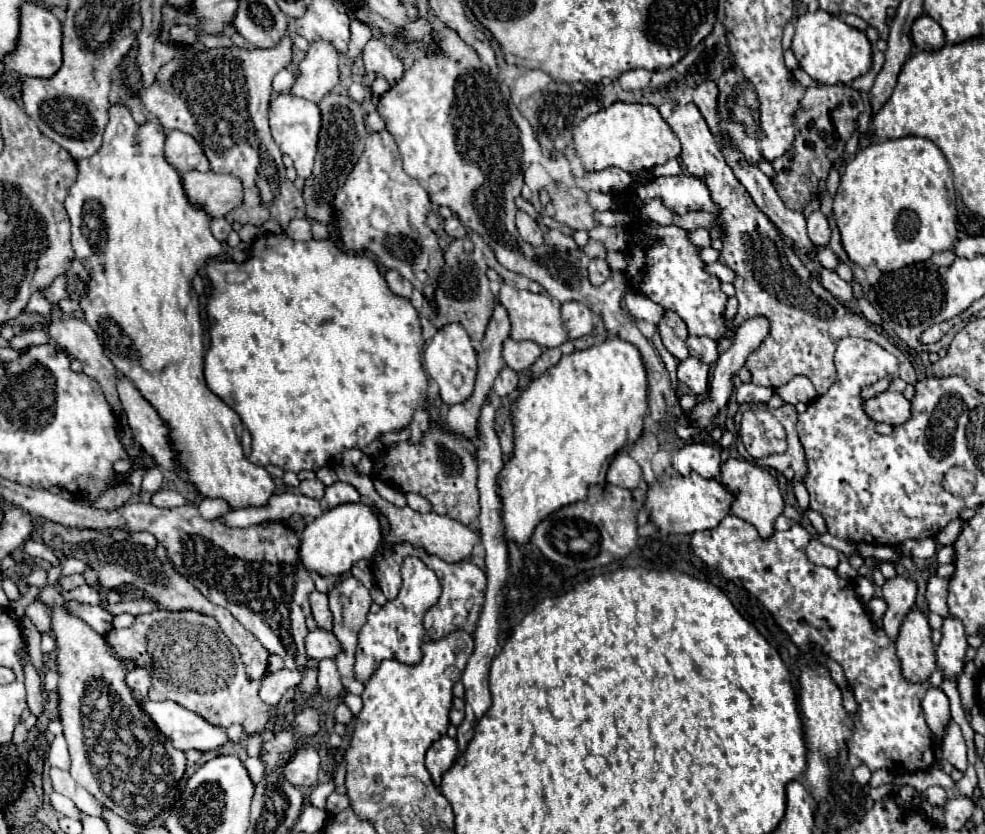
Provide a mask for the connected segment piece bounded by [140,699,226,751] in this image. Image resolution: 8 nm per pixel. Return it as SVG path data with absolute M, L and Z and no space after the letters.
M142 699L140 709L152 719L160 733L172 743L174 749L188 751L214 751L226 745L226 731L210 725L206 719L188 711L174 701Z

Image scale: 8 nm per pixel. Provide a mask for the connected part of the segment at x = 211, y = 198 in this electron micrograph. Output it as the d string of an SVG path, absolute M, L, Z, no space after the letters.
M188 171L182 173L182 185L188 201L202 207L210 219L224 217L230 209L242 203L242 185L230 175Z

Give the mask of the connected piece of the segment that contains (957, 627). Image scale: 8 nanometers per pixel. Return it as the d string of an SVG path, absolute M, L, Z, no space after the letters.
M944 619L942 625L942 641L936 649L936 663L942 671L944 679L956 681L962 675L964 669L964 657L966 657L966 633L964 625L958 619Z

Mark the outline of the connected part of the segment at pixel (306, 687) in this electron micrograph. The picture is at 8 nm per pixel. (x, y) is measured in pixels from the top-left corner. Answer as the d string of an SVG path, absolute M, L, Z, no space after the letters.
M310 669L306 675L304 675L304 679L300 681L300 691L302 693L306 693L306 695L310 695L314 689L316 689L316 675L318 675L318 671L316 669Z

